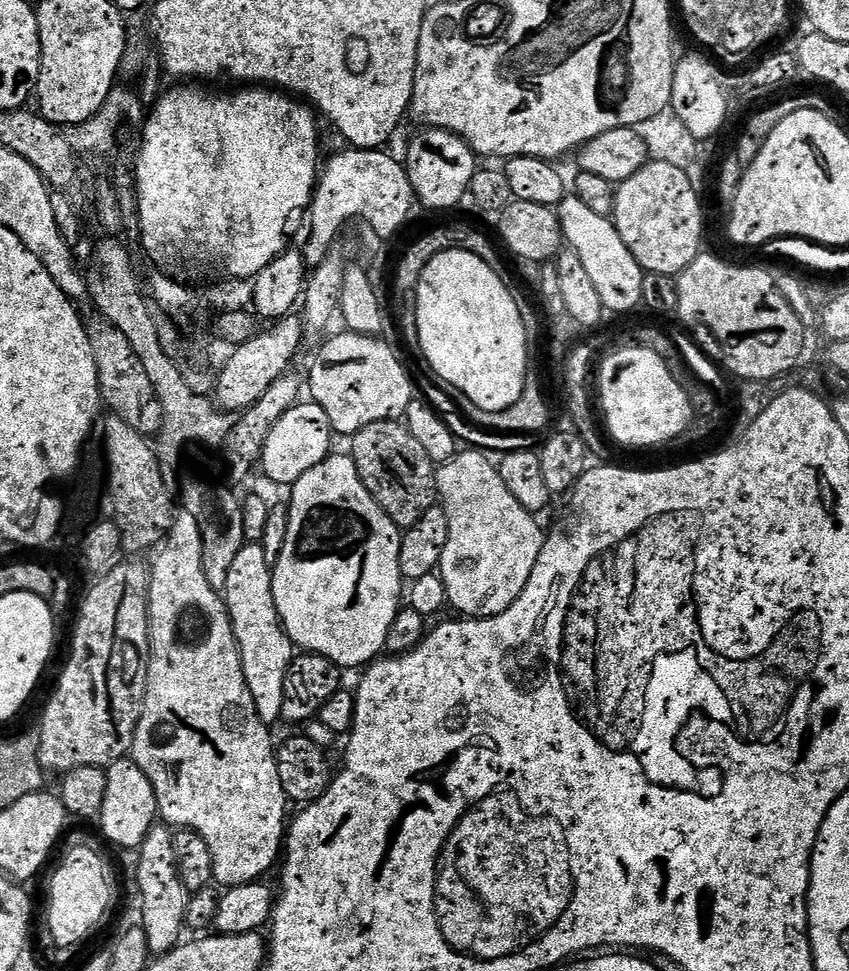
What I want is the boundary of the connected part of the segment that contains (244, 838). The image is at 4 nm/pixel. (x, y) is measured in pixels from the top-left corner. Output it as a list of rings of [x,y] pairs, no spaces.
[[[183,518],[168,532],[168,537],[164,540],[164,545],[160,548],[160,553],[157,554],[153,560],[150,560],[150,575],[148,578],[148,685],[146,686],[146,694],[144,695],[144,705],[140,711],[140,721],[136,727],[136,733],[132,739],[132,751],[130,753],[130,759],[135,762],[136,765],[142,770],[142,774],[146,774],[146,778],[150,778],[150,786],[154,786],[154,794],[156,795],[156,807],[158,809],[158,816],[165,825],[171,826],[173,829],[179,830],[182,828],[189,828],[194,830],[202,836],[206,842],[206,846],[210,846],[210,858],[212,859],[212,878],[213,881],[221,889],[227,890],[229,888],[237,888],[243,884],[254,884],[261,879],[260,876],[263,872],[268,872],[272,868],[272,863],[277,863],[278,857],[282,852],[282,845],[286,840],[286,821],[289,819],[288,807],[290,807],[290,801],[282,790],[282,778],[278,778],[278,762],[274,755],[274,744],[272,748],[272,736],[270,733],[269,725],[262,722],[262,718],[258,718],[258,710],[254,706],[254,698],[250,694],[250,690],[246,686],[246,674],[242,670],[242,658],[240,657],[240,647],[238,642],[234,638],[232,633],[232,623],[228,617],[228,605],[224,603],[224,597],[217,589],[210,586],[210,582],[206,578],[206,570],[204,569],[204,551],[202,550],[202,542],[200,538],[200,531],[196,525],[196,521],[191,518]]]

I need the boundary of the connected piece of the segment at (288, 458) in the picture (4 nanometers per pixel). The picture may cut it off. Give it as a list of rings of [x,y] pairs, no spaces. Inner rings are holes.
[[[297,402],[293,408],[286,410],[278,422],[266,434],[266,442],[262,446],[262,454],[258,461],[259,467],[276,484],[291,486],[306,474],[306,470],[314,470],[318,462],[322,462],[333,451],[334,433],[332,423],[326,418],[326,410],[314,402]]]

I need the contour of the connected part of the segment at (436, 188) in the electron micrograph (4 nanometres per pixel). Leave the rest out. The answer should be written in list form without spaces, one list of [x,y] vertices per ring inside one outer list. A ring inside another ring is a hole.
[[[430,128],[419,129],[420,133],[408,144],[406,167],[410,186],[416,199],[424,208],[452,208],[469,195],[471,179],[478,169],[478,157],[464,139],[450,130]]]

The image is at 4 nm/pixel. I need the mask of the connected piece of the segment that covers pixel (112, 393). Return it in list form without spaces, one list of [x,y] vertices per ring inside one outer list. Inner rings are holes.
[[[95,318],[96,320],[88,320],[86,327],[88,337],[90,338],[90,350],[94,354],[94,366],[98,370],[98,382],[100,383],[100,399],[103,407],[109,413],[118,418],[122,418],[122,422],[126,422],[126,426],[137,435],[152,438],[157,435],[162,420],[162,410],[156,402],[154,388],[150,384],[150,379],[146,376],[145,367],[142,366],[141,359],[134,354],[134,349],[130,346],[130,342],[126,339],[125,334],[121,330],[112,325],[108,320],[103,318]]]

